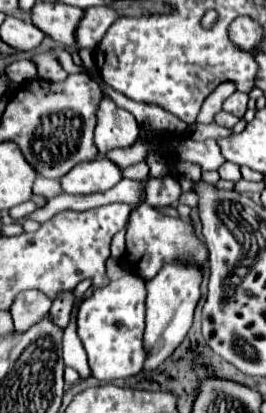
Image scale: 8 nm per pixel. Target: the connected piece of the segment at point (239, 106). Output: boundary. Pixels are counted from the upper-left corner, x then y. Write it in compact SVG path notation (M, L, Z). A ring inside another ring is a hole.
M234 92L230 98L224 100L224 110L242 118L244 112L246 112L246 102L248 102L248 94L242 94L242 92Z

